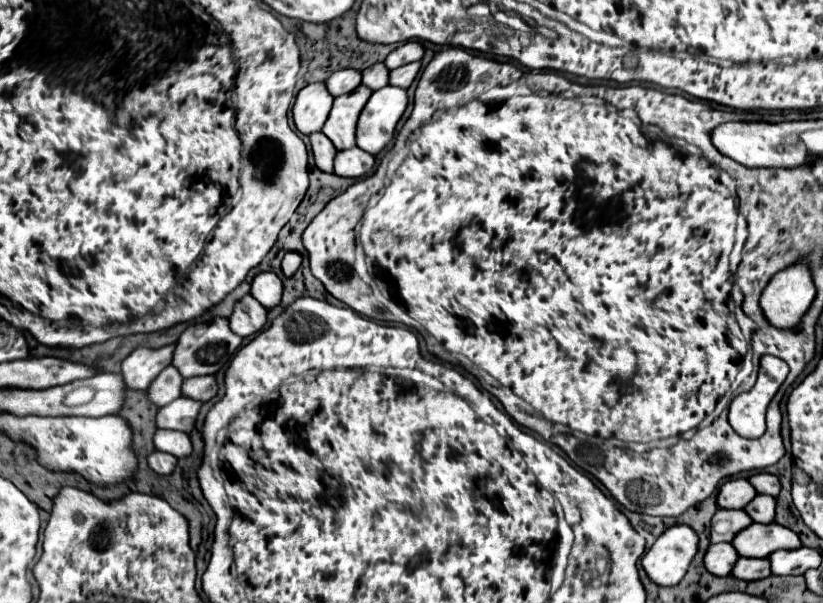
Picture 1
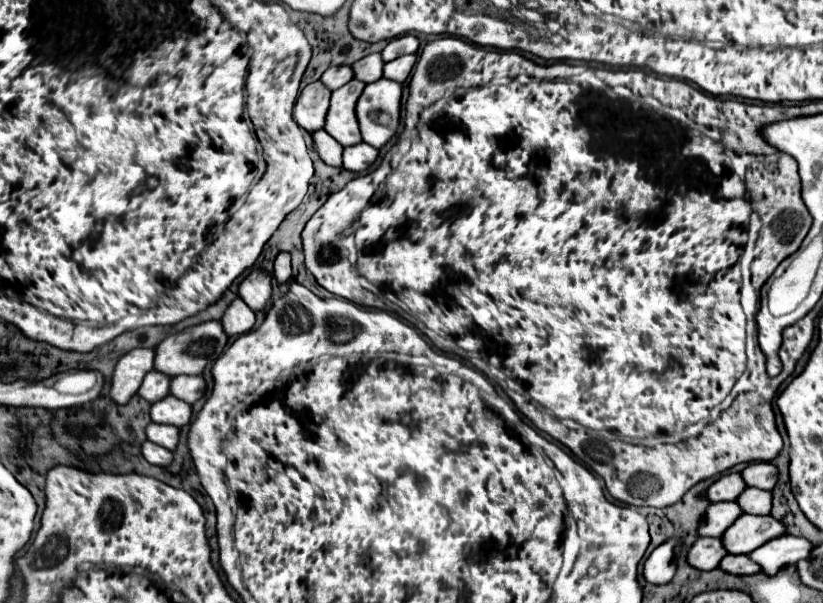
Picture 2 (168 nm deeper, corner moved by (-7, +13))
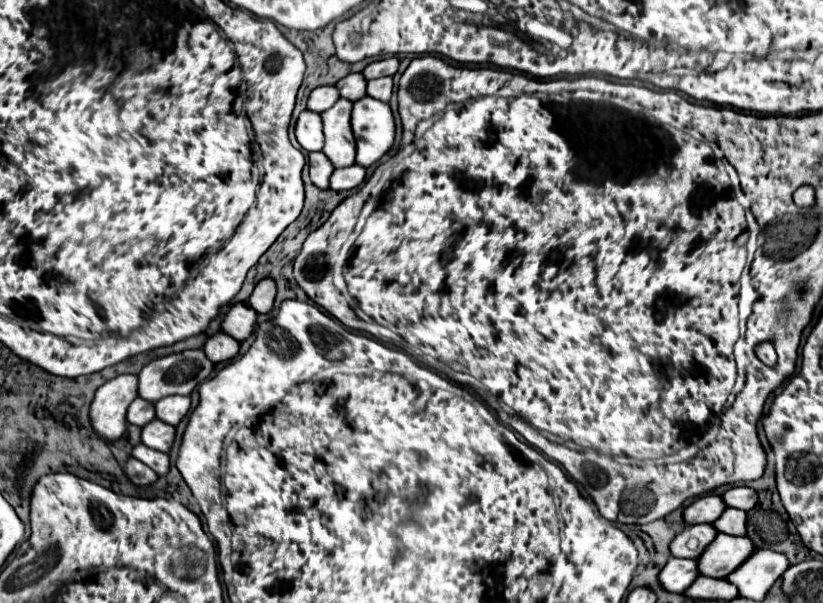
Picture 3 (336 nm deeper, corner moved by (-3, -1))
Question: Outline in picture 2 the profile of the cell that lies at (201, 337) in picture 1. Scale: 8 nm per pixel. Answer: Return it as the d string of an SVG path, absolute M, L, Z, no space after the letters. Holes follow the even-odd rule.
M204 321L204 323L198 323L194 327L184 329L182 333L174 333L174 335L166 337L156 347L154 367L162 373L170 373L170 377L176 377L182 373L198 375L204 371L204 367L214 363L224 353L226 345L228 345L228 335L222 327L222 321Z

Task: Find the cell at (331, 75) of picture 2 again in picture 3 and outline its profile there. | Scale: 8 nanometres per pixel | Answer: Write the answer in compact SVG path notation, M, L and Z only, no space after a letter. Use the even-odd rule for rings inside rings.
M316 87L316 89L310 93L310 97L308 97L306 109L308 109L308 111L314 111L314 113L324 113L324 111L328 111L338 99L340 99L340 95L338 95L338 89L336 89L336 87Z

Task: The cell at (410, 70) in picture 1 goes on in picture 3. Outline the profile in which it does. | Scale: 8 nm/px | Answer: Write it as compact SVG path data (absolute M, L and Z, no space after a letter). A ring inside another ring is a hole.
M380 77L380 79L372 79L366 85L366 95L374 97L378 101L388 103L390 95L392 95L392 77Z

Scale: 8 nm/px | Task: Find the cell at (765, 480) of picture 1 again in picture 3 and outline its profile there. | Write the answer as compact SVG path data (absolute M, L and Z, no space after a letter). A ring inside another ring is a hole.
M732 487L722 495L722 501L726 503L726 507L740 509L740 511L750 511L750 509L754 509L754 505L758 501L758 495L750 487Z

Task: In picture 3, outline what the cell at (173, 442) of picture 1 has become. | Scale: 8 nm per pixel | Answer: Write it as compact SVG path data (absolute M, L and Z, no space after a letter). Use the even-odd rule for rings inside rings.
M140 443L132 449L132 457L142 461L144 465L148 465L156 475L166 475L168 473L168 455L166 453L154 451L154 449Z

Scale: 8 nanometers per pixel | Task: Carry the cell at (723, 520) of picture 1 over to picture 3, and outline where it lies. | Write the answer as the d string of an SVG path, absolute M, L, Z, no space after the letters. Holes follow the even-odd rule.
M690 525L670 543L670 553L682 559L698 559L718 533L712 525Z

